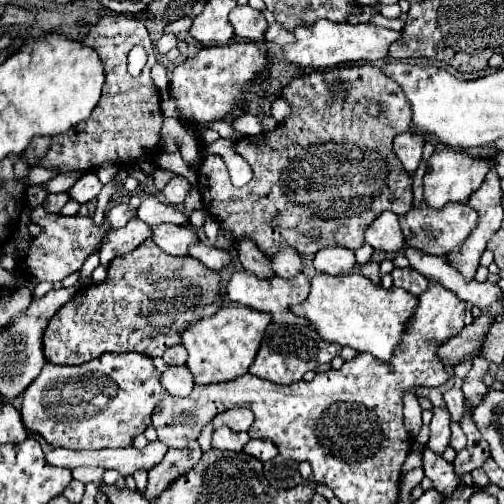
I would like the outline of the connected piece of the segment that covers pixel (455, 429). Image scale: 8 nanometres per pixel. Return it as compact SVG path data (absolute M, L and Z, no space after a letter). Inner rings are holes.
M452 422L452 424L450 424L450 430L452 430L450 446L452 446L456 452L460 452L460 450L466 446L466 436L464 436L464 432L462 432L460 424L456 424L456 422Z

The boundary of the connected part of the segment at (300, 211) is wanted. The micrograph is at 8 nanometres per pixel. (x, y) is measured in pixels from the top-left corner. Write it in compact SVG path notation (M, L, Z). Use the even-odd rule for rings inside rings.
M366 64L312 72L310 76L292 80L283 88L281 96L293 105L292 114L280 122L274 132L238 140L238 154L254 172L250 184L234 188L222 158L218 154L204 152L204 160L198 168L198 190L206 212L222 220L224 228L232 230L236 238L250 236L266 256L272 256L282 246L292 246L302 254L316 254L326 246L344 246L354 250L364 244L364 230L376 216L380 216L380 212L392 210L402 216L412 208L412 176L402 168L400 160L396 160L390 150L392 136L410 128L410 108L400 86L382 74L378 66ZM334 80L344 82L344 98L336 100L330 96L328 86ZM370 100L378 100L386 106L378 118L364 114Z

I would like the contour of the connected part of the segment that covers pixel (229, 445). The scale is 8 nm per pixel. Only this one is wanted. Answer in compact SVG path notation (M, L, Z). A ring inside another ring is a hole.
M222 426L222 428L216 428L212 434L212 448L240 452L248 440L250 436L246 432L232 432L230 428Z

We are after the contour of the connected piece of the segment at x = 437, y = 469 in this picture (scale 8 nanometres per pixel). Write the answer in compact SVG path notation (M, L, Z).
M430 448L424 450L422 458L424 458L424 472L434 482L434 488L442 492L444 496L450 496L456 490L456 486L460 484L460 478L454 474L452 464L446 462L436 452L430 452Z

